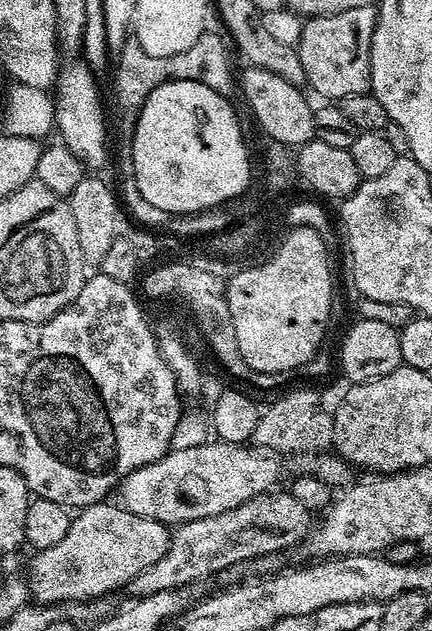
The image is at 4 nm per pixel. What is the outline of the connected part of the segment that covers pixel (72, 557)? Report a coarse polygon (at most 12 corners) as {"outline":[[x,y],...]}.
{"outline":[[115,502],[74,513],[32,555],[36,605],[126,589],[168,525]]}

